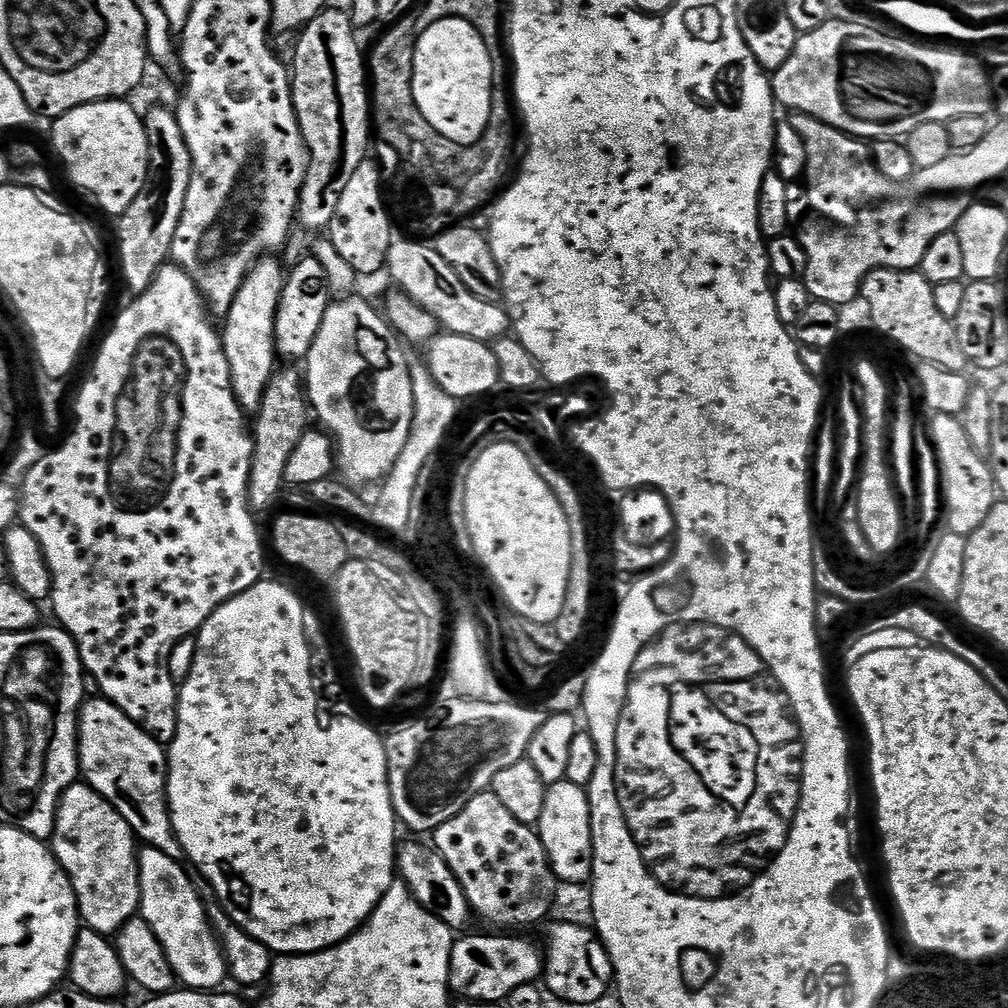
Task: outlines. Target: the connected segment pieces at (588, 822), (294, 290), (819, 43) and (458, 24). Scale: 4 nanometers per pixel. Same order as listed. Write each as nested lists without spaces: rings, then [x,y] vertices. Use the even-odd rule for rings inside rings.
[[[565,779],[548,785],[538,831],[557,881],[587,885],[592,878],[592,819],[587,791]]]
[[[308,254],[297,264],[291,265],[276,311],[276,350],[283,359],[284,356],[288,359],[285,361],[300,362],[308,355],[310,346],[314,346],[314,338],[322,326],[322,318],[329,303],[330,289],[322,262]]]
[[[828,19],[826,23],[818,27],[817,30],[801,33],[796,40],[795,48],[791,51],[790,58],[774,72],[771,77],[772,93],[775,94],[777,103],[784,109],[790,108],[792,112],[806,113],[810,117],[818,118],[819,121],[826,122],[827,125],[834,126],[840,132],[844,132],[857,139],[901,139],[906,138],[910,133],[925,125],[926,122],[938,121],[948,123],[954,118],[963,115],[988,116],[994,106],[994,97],[990,88],[991,77],[987,69],[977,60],[977,62],[966,52],[953,50],[950,48],[939,48],[927,46],[918,42],[916,44],[904,39],[886,34],[872,26],[862,24],[858,20],[833,20]]]
[[[462,18],[434,22],[416,37],[414,102],[436,135],[455,144],[473,144],[487,130],[492,113],[494,61],[482,34]]]

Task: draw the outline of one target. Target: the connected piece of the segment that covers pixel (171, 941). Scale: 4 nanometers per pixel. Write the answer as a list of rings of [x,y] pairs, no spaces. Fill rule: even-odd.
[[[152,845],[141,847],[137,860],[141,919],[154,930],[177,979],[191,991],[219,989],[228,978],[227,957],[215,929],[208,923],[204,903],[200,900],[195,883],[192,884],[184,870],[185,865]]]

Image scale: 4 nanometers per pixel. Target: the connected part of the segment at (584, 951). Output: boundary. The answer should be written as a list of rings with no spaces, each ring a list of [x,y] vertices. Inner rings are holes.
[[[566,921],[552,922],[548,926],[548,941],[542,944],[542,980],[548,983],[547,991],[558,999],[572,1003],[598,1002],[603,996],[609,995],[614,984],[612,957],[595,931],[589,926],[572,925]]]

